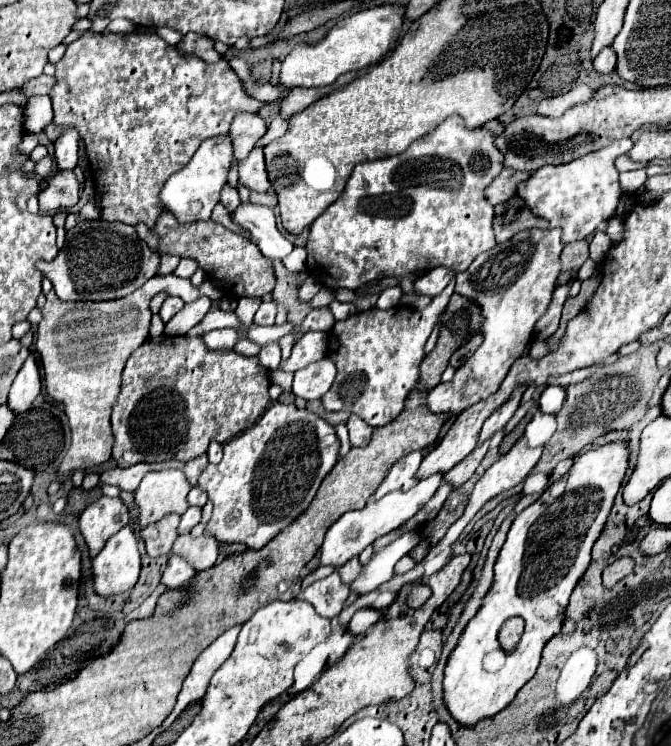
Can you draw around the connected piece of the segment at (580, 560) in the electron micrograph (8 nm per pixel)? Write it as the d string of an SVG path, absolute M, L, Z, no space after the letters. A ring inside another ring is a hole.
M623 441L591 449L575 459L571 471L561 479L565 485L559 491L553 485L515 517L495 563L493 587L483 599L479 613L465 627L445 667L445 705L461 725L469 727L497 715L535 675L545 643L561 633L565 607L591 563L591 547L605 527L627 467L629 449ZM561 563L571 563L565 575ZM509 617L525 619L525 633L513 651L505 651L497 641L497 631ZM525 655L529 655L529 663L519 663L519 657L525 661Z

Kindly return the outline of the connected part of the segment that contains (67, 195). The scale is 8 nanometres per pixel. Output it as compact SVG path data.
M53 173L37 197L41 213L69 211L79 203L79 181L75 173Z

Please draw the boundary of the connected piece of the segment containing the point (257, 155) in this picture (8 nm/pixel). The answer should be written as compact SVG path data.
M255 147L255 149L251 151L251 155L237 165L237 169L239 169L239 181L241 181L243 185L247 185L251 191L265 193L265 191L271 187L271 183L269 183L269 179L267 179L263 149Z

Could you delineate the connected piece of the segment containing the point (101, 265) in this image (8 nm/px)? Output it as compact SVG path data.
M91 219L91 221L79 221L71 231L67 231L67 241L59 251L59 255L53 261L37 261L37 269L47 279L51 279L53 289L61 301L107 301L125 297L135 289L139 289L147 279L157 275L159 261L161 257L153 253L143 239L137 237L133 225Z

